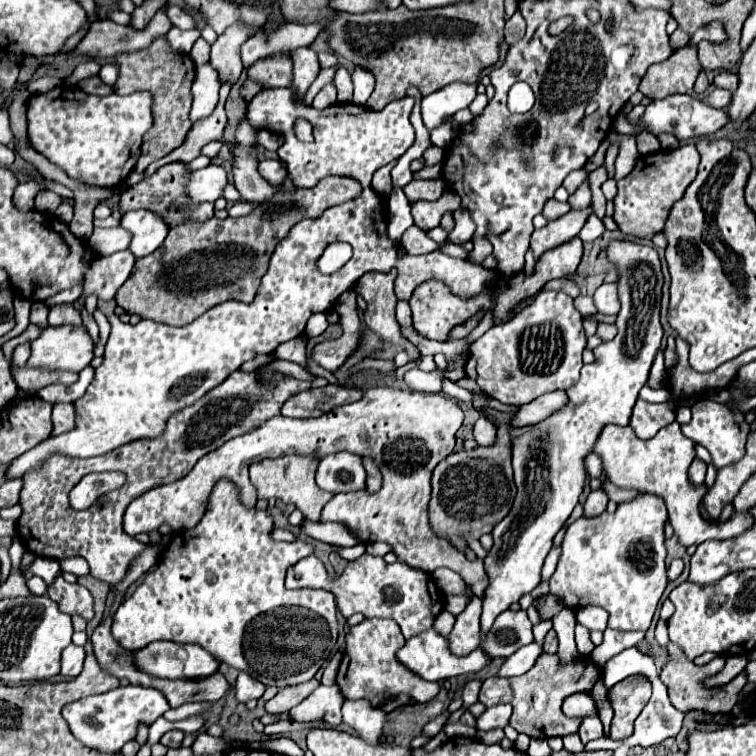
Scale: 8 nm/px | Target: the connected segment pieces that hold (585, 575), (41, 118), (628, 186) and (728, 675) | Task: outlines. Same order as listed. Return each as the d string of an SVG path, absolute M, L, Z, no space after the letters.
M638 495L632 501L620 503L614 513L602 513L592 519L578 519L568 525L562 555L558 559L558 567L550 579L550 593L562 599L562 603L576 611L586 605L604 607L610 615L608 627L618 631L646 631L652 623L658 601L666 589L666 547L664 547L664 527L668 521L666 505L656 495Z
M64 83L46 93L30 95L26 103L28 139L36 151L66 171L68 177L88 185L112 187L122 183L136 165L142 137L154 123L152 105L152 93L100 97Z
M694 143L680 145L678 149L662 149L652 155L642 155L638 165L618 181L618 195L614 197L614 221L624 235L652 237L664 229L672 205L684 195L686 187L694 181L700 163L700 153Z
M730 655L730 657L728 657L728 663L726 663L726 667L724 667L724 671L720 671L714 679L710 679L710 685L712 685L712 683L714 683L714 685L724 685L724 683L732 681L732 679L746 667L746 663L748 663L748 657L746 657L746 655Z

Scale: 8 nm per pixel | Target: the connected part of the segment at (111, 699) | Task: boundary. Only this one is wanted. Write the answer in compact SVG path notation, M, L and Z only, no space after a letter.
M126 685L126 687L118 687L100 695L88 695L74 703L68 703L62 709L62 717L68 721L72 735L86 747L92 747L100 753L118 753L126 741L134 739L140 721L156 721L168 709L170 705L160 691Z

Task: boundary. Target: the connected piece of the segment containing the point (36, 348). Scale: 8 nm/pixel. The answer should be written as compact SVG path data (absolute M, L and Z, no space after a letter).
M48 325L44 333L32 341L32 355L26 365L50 371L80 373L94 359L92 349L94 343L84 327Z

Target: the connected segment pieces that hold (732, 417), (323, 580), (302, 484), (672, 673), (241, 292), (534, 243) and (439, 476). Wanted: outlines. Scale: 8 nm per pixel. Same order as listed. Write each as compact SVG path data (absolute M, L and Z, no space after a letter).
M700 399L698 403L692 405L692 421L688 425L682 425L682 433L694 439L696 443L704 445L710 451L712 463L716 467L724 467L726 463L732 463L734 459L738 461L740 457L744 457L744 445L750 433L750 425L744 421L744 417L736 417L736 413L730 411L726 405Z
M364 553L360 559L350 561L344 573L336 579L328 577L322 561L318 561L314 555L298 561L292 565L292 569L286 575L286 587L314 587L314 589L328 589L336 597L336 605L342 611L344 617L350 617L354 613L362 613L366 619L372 617L386 617L394 619L402 635L406 639L414 637L414 633L422 633L422 629L430 629L436 615L444 609L444 593L440 595L440 589L436 587L430 573L422 569L414 569L406 563L386 563L382 557L374 557Z
M288 455L288 457L280 457L280 459L264 459L260 463L250 465L250 481L256 487L258 499L276 497L276 499L282 499L284 503L294 503L302 513L306 513L306 517L310 521L318 521L322 507L328 503L328 499L332 495L322 491L316 485L316 481L314 481L316 467L318 467L318 459L314 459L314 457Z
M674 643L668 645L668 651L670 651L670 661L668 665L662 669L660 673L660 679L662 683L668 687L668 695L670 695L670 701L676 709L680 711L690 711L690 709L702 709L702 711L708 711L708 713L730 713L732 707L736 705L736 701L728 699L728 695L724 693L712 693L712 687L706 687L706 681L712 677L712 661L698 667L694 665L692 661L688 661L684 657L684 653L680 651L680 647L676 647Z
M330 175L316 187L278 193L246 217L228 217L224 221L212 217L204 223L184 223L172 227L164 243L154 253L136 261L134 273L118 289L116 303L128 313L138 313L142 319L178 327L192 323L206 309L228 299L252 303L260 279L268 269L270 255L288 229L302 217L320 217L328 207L346 203L358 197L358 193L362 193L362 185L358 185L358 181Z
M590 207L584 211L568 211L560 219L550 221L544 229L536 229L530 237L530 249L534 253L534 259L542 257L542 253L546 253L548 249L554 249L576 237L590 213L592 213Z
M498 425L498 441L492 447L474 447L472 451L450 453L436 465L431 478L429 521L440 537L446 537L460 551L468 549L466 535L480 539L500 523L512 507L512 461L508 425Z

